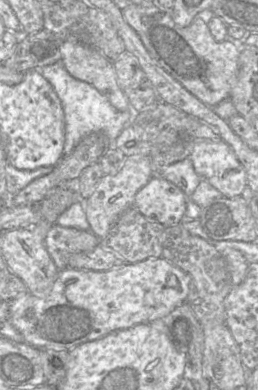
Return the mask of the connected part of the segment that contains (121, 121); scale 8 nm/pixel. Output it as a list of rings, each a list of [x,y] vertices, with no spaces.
[[[62,61],[41,68],[40,73],[52,85],[62,104],[65,120],[64,156],[69,155],[84,137],[92,133],[102,133],[107,138],[107,149],[117,149],[116,139],[125,128],[134,124],[138,111],[118,111],[95,87],[71,76]]]

